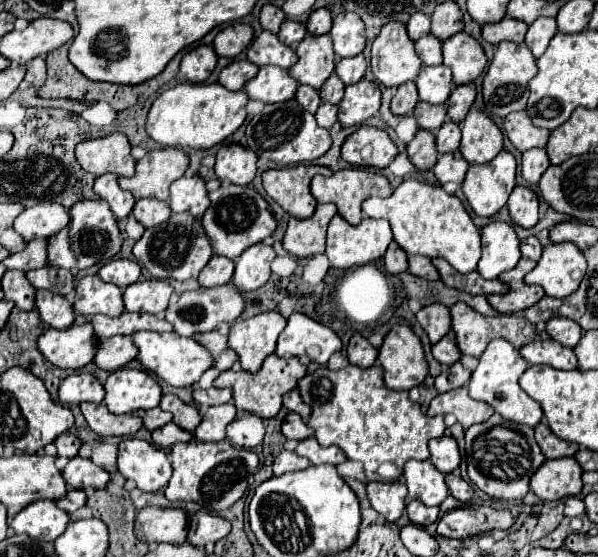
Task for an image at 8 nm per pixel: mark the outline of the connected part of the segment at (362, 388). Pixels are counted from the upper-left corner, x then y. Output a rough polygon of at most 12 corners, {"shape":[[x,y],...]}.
{"shape":[[319,366],[299,382],[319,444],[369,481],[429,460],[445,432],[381,366]]}

